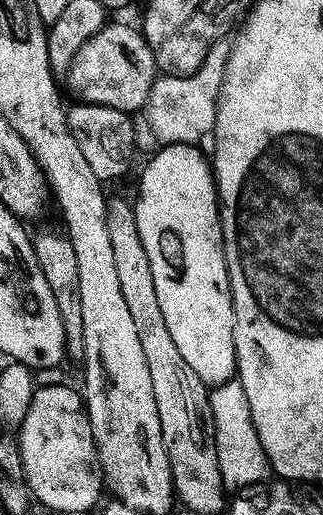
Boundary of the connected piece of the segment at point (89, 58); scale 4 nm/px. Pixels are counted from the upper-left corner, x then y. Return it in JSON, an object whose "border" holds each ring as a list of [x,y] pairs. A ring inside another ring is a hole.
{"border":[[[108,21],[105,22],[101,31],[94,33],[94,37],[86,40],[82,47],[78,49],[78,53],[74,53],[70,65],[66,68],[66,75],[68,75],[68,87],[72,90],[74,100],[90,105],[106,105],[110,109],[136,113],[139,107],[141,110],[148,102],[152,83],[158,77],[158,68],[152,52],[152,44],[144,40],[143,34],[137,28],[135,31],[128,23]]]}

